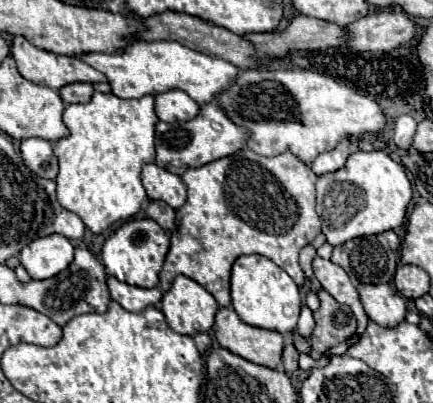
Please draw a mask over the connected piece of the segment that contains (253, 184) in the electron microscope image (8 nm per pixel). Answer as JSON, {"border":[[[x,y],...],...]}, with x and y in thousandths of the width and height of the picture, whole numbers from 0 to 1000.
{"border":[[[557,367],[552,377],[483,402],[460,417],[436,417],[423,437],[432,462],[432,501],[409,521],[409,571],[395,581],[395,615],[381,640],[381,655],[367,675],[367,720],[386,725],[404,685],[423,680],[460,700],[483,720],[506,759],[533,759],[529,734],[529,685],[533,655],[557,630],[603,630],[649,660],[691,710],[704,695],[704,680],[691,660],[691,625],[714,600],[741,581],[741,546],[727,526],[727,447],[732,437],[672,377],[640,387],[598,387],[580,367]]]}

